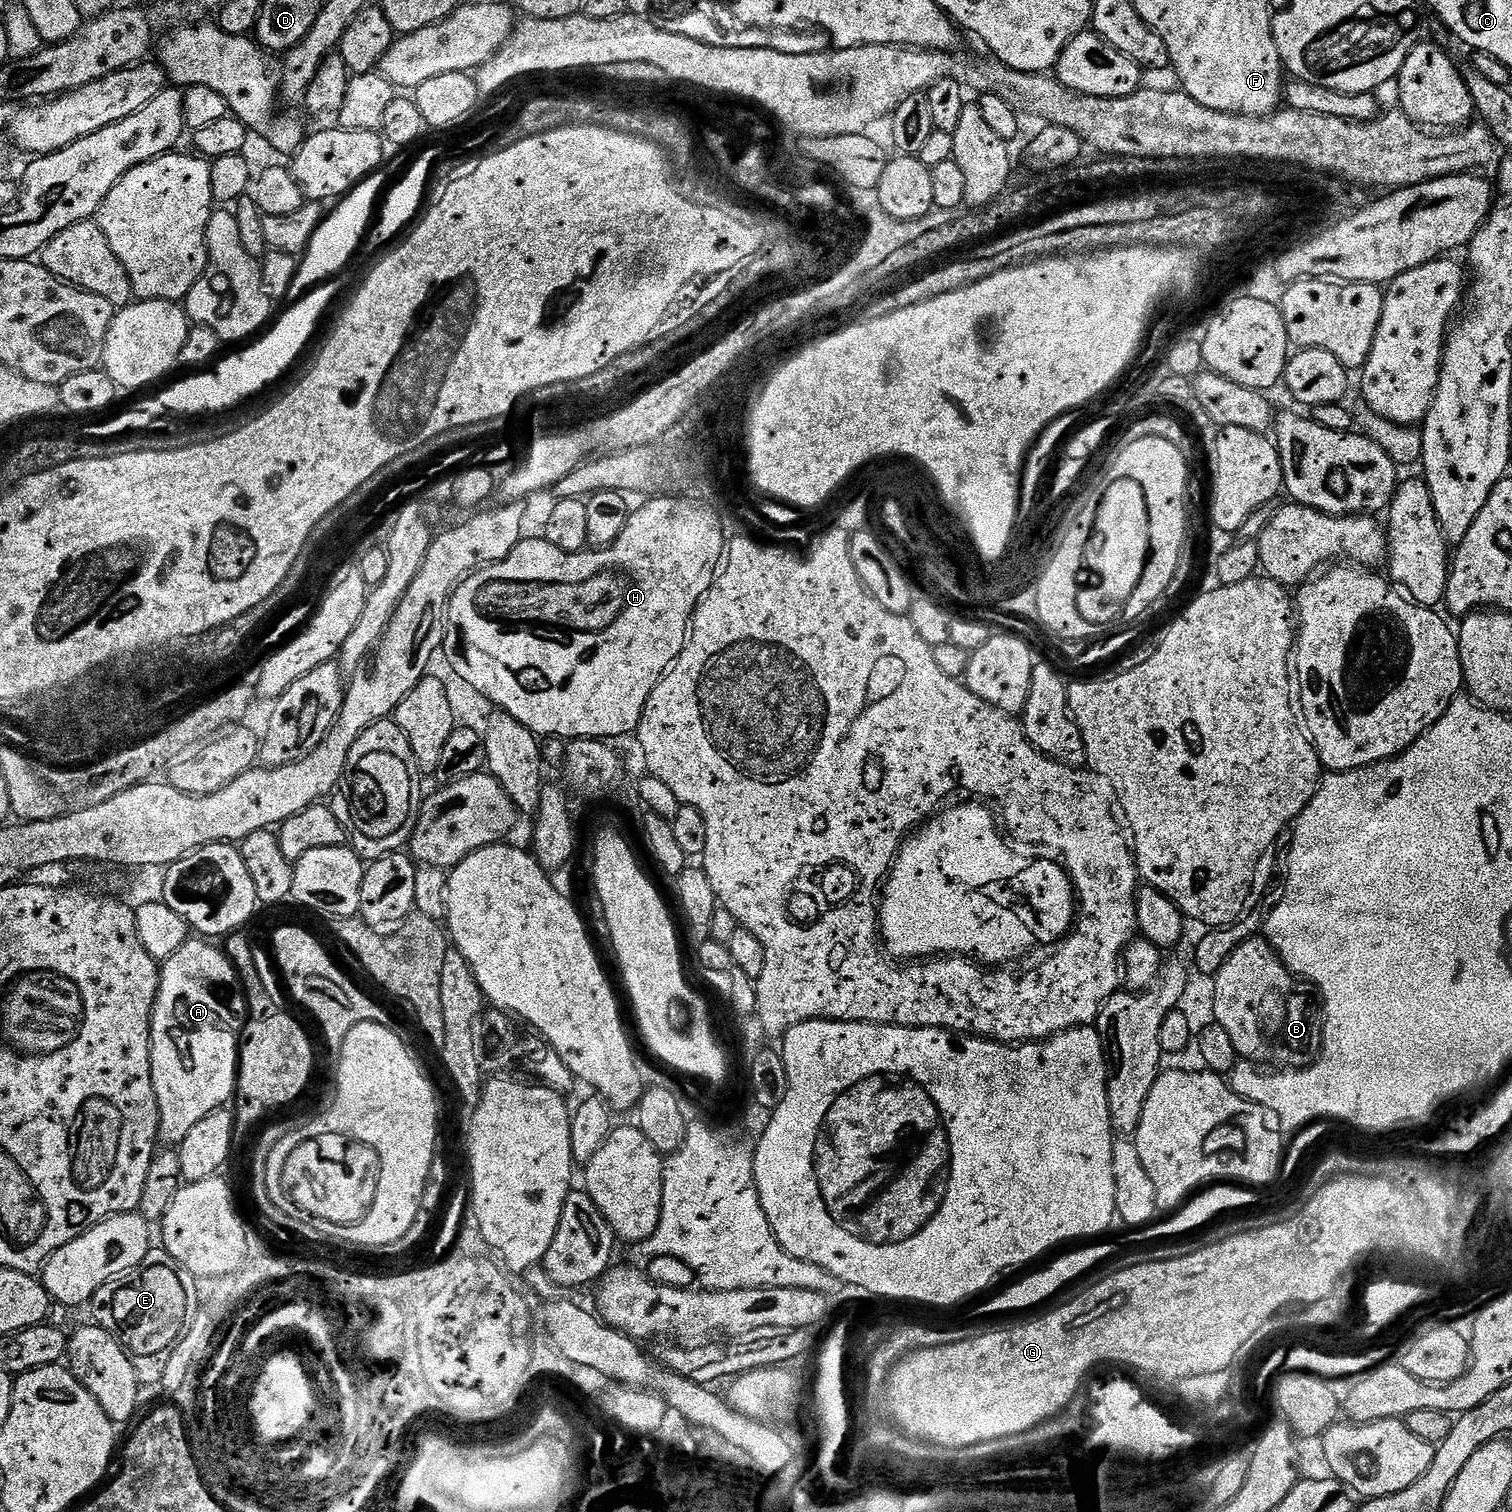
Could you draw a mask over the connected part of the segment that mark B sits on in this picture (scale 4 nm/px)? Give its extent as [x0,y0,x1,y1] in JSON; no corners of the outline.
[1212,935,1324,1070]

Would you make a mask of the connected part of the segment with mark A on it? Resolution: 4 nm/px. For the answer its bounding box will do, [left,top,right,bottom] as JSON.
[150,938,248,1146]

